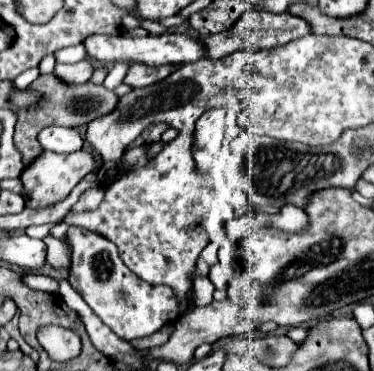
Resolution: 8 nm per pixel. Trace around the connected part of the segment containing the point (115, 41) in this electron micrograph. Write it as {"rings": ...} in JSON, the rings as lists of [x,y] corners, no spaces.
{"rings":[[[126,34],[122,36],[92,36],[84,42],[86,56],[92,60],[98,60],[102,64],[116,64],[116,62],[128,62],[128,64],[146,64],[146,66],[180,66],[186,62],[196,62],[204,58],[202,44],[196,38],[190,38],[186,34],[162,34],[162,36],[146,36],[146,38],[130,38]]]}

